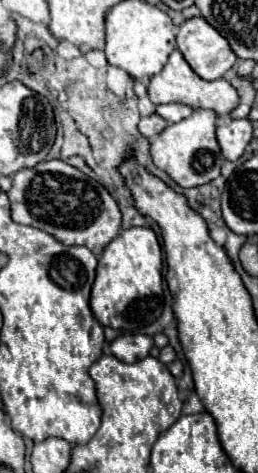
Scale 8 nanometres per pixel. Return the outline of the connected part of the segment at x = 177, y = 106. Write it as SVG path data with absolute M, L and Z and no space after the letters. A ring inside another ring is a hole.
M168 103L168 105L158 105L158 107L156 107L156 113L162 115L168 123L178 123L178 121L182 121L184 117L192 115L194 109L188 107L188 105L182 105L182 103Z

